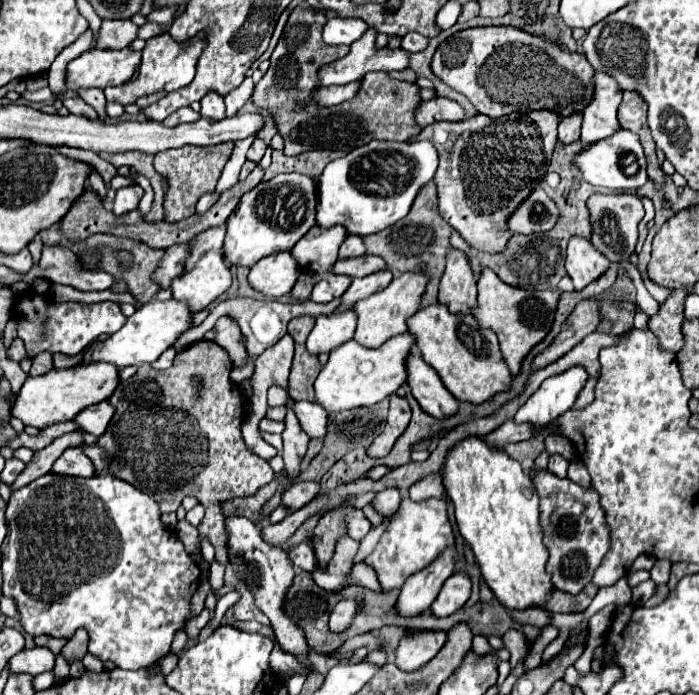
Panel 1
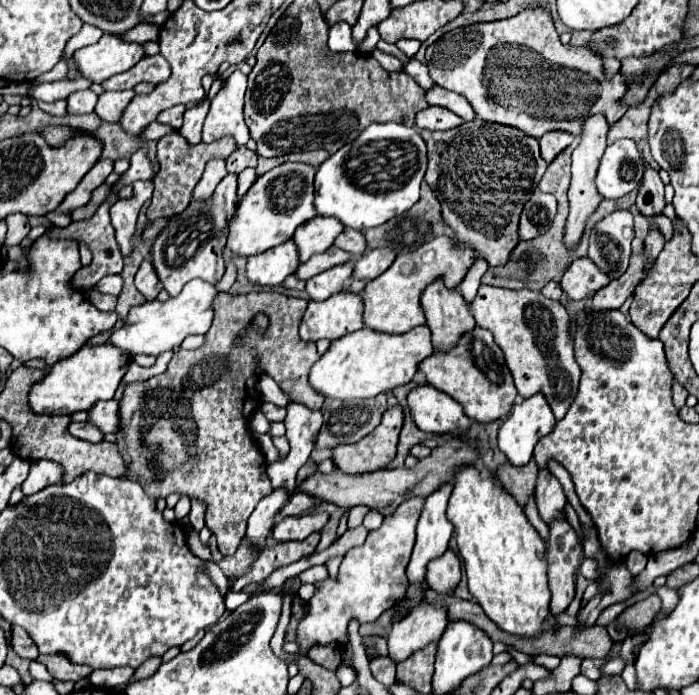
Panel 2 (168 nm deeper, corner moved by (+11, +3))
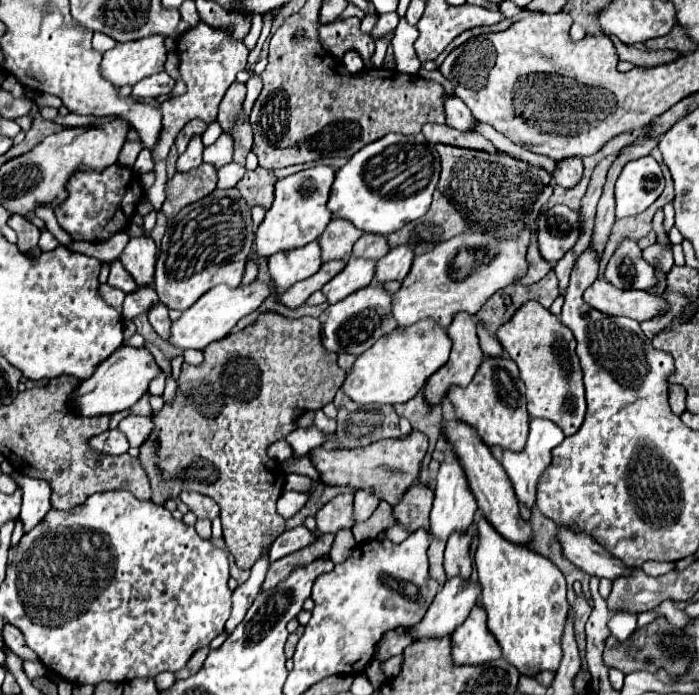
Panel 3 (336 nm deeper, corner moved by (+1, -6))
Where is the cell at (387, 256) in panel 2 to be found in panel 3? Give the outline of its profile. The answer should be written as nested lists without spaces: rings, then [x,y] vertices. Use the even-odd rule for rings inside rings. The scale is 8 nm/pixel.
[[[398,245],[394,247],[386,257],[382,257],[376,265],[376,275],[374,279],[380,281],[380,283],[386,283],[386,281],[402,281],[410,267],[412,267],[412,259],[414,259],[414,251],[408,247],[408,245]]]

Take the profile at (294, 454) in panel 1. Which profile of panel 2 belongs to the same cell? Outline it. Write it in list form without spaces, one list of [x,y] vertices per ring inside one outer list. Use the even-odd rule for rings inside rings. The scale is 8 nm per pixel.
[[[274,488],[268,496],[264,496],[264,500],[258,502],[254,512],[250,514],[248,530],[246,530],[246,538],[250,544],[258,544],[258,546],[264,544],[268,530],[276,524],[274,516],[278,514],[278,510],[284,506],[286,500],[288,500],[288,492],[284,492],[284,488]]]

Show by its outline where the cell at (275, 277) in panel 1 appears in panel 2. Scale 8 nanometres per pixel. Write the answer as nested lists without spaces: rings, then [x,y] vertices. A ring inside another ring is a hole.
[[[292,240],[248,258],[246,278],[256,286],[278,286],[286,276],[294,274],[300,260]]]

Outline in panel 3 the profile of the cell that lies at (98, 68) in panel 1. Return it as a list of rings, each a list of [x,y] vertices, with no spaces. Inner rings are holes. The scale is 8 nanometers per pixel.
[[[162,35],[142,37],[132,43],[118,43],[104,53],[102,75],[116,87],[136,85],[138,81],[164,71],[166,45]]]

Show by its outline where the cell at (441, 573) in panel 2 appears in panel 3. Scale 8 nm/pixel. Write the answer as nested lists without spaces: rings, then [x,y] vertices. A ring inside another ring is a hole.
[[[456,533],[448,537],[446,553],[444,553],[444,569],[448,577],[464,577],[470,579],[472,573],[472,557],[470,557],[472,535],[470,533]]]

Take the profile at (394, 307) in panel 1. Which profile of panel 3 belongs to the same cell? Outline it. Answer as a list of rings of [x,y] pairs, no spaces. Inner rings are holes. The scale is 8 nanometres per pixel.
[[[524,229],[516,237],[494,237],[490,233],[460,233],[432,251],[414,257],[408,277],[402,281],[400,291],[394,295],[394,319],[406,327],[420,319],[432,317],[442,327],[448,327],[456,313],[464,311],[476,315],[482,305],[500,289],[518,283],[524,277],[528,263],[526,251],[532,231]]]

